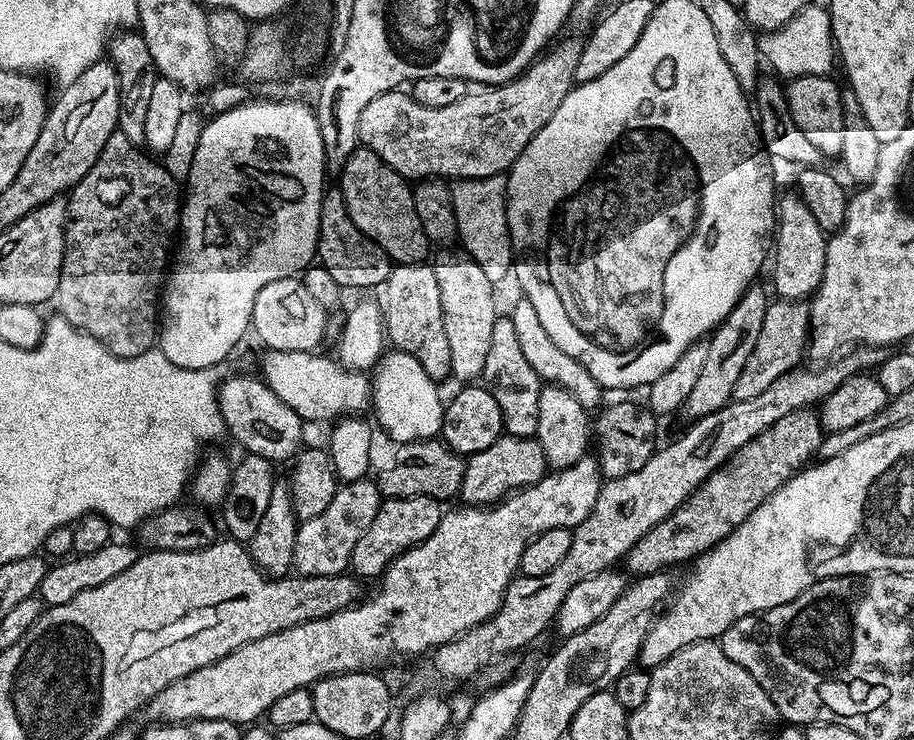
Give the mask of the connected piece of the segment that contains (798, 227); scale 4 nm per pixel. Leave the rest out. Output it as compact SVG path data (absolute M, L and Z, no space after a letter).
M789 190L785 196L783 193L778 200L778 219L774 225L776 261L772 264L772 284L779 299L803 301L815 293L822 282L827 245L828 236L818 226L814 214L810 214L810 206L795 191Z

